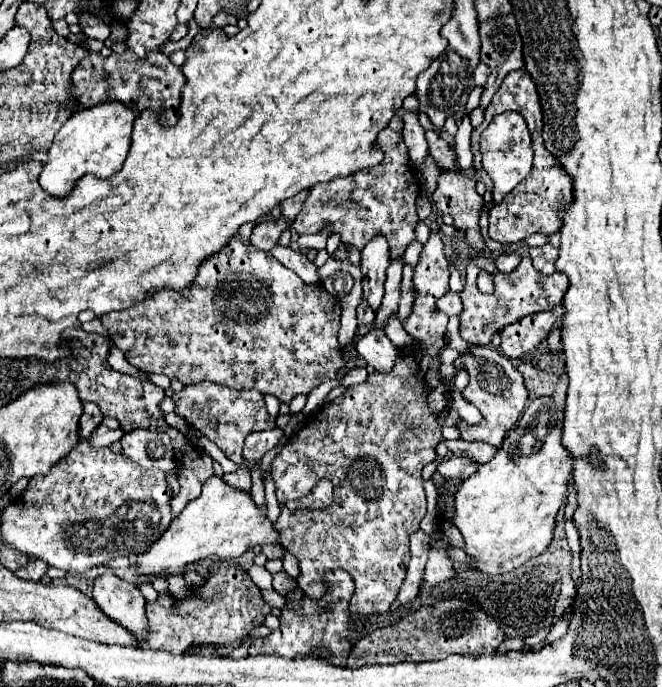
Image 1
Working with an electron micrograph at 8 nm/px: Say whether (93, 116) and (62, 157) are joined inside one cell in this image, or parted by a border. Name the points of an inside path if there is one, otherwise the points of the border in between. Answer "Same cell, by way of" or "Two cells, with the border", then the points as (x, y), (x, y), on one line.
Same cell, by way of (64, 160)

